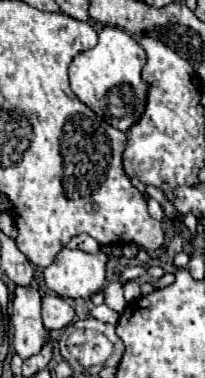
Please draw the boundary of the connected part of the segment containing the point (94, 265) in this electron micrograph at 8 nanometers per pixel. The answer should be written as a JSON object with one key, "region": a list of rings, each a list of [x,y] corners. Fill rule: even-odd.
{"region":[[[62,247],[44,269],[46,287],[64,299],[90,299],[106,279],[106,255]]]}

